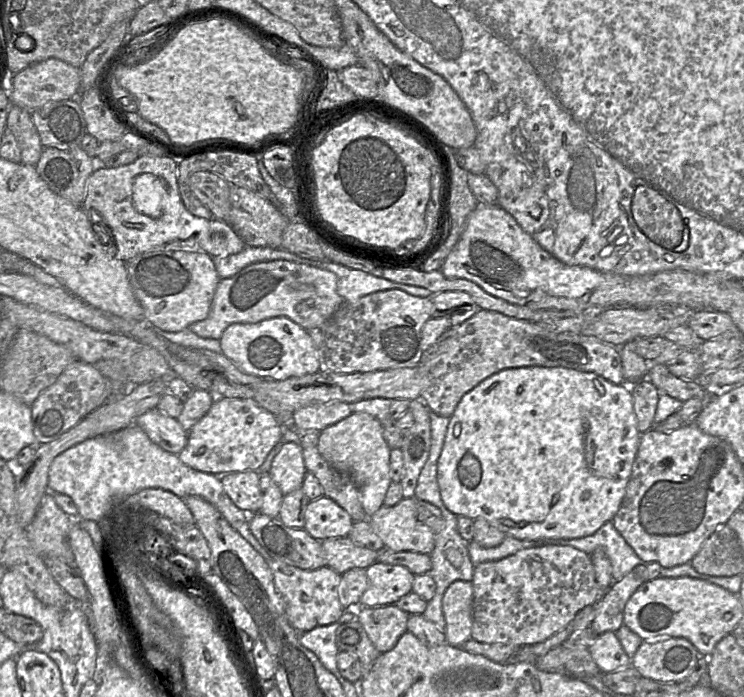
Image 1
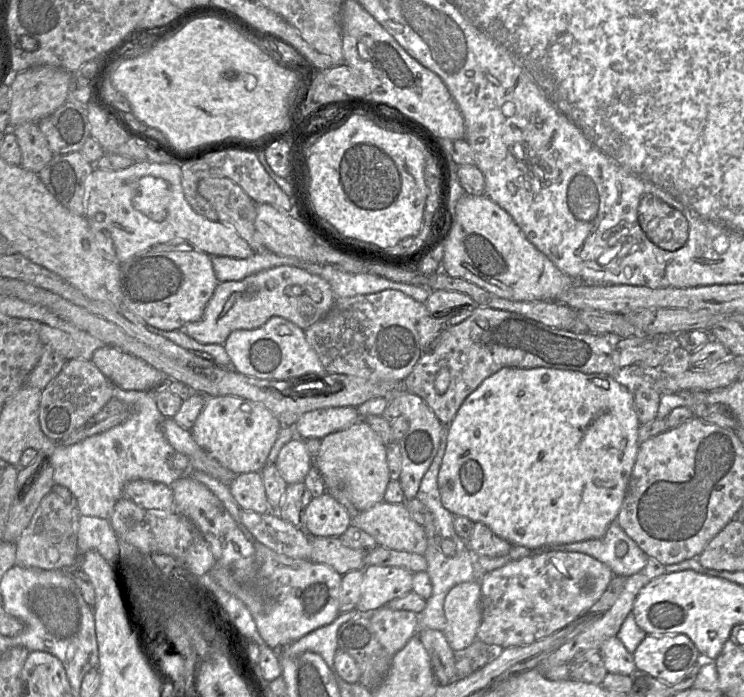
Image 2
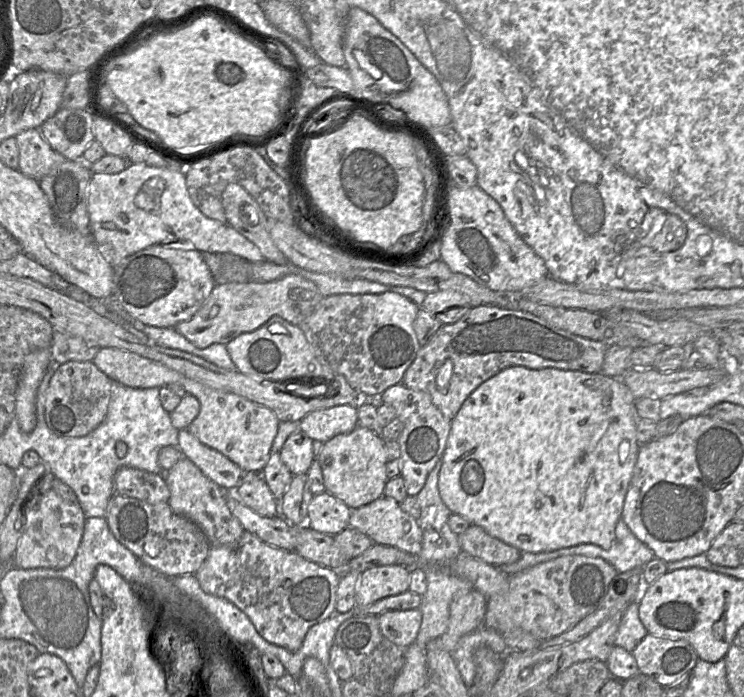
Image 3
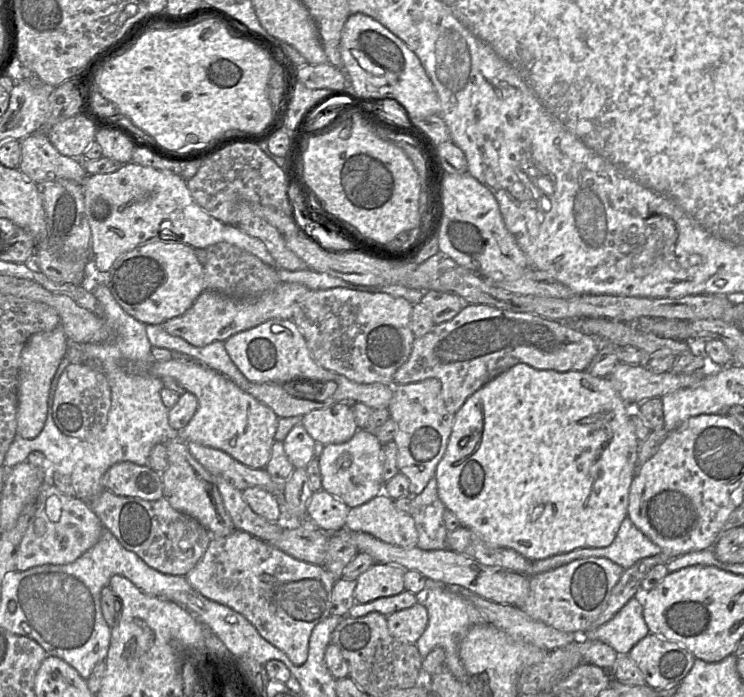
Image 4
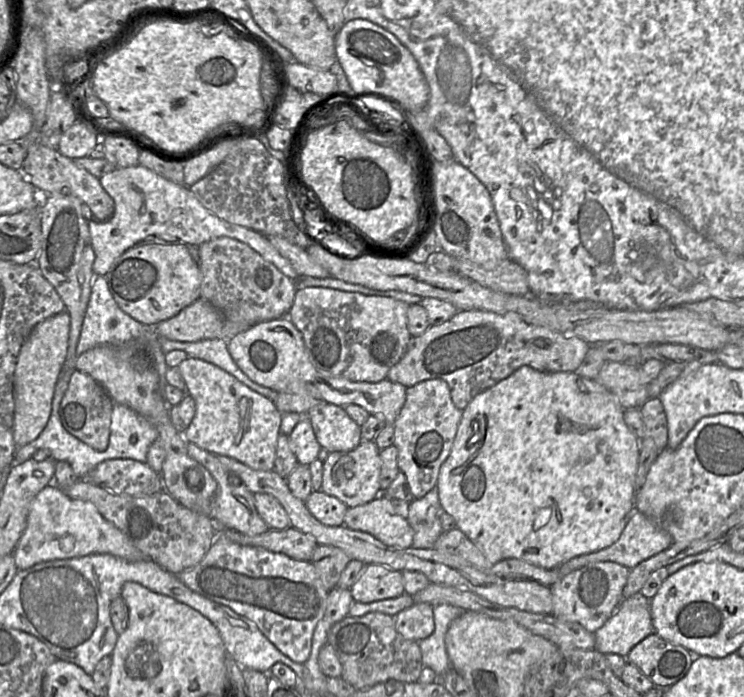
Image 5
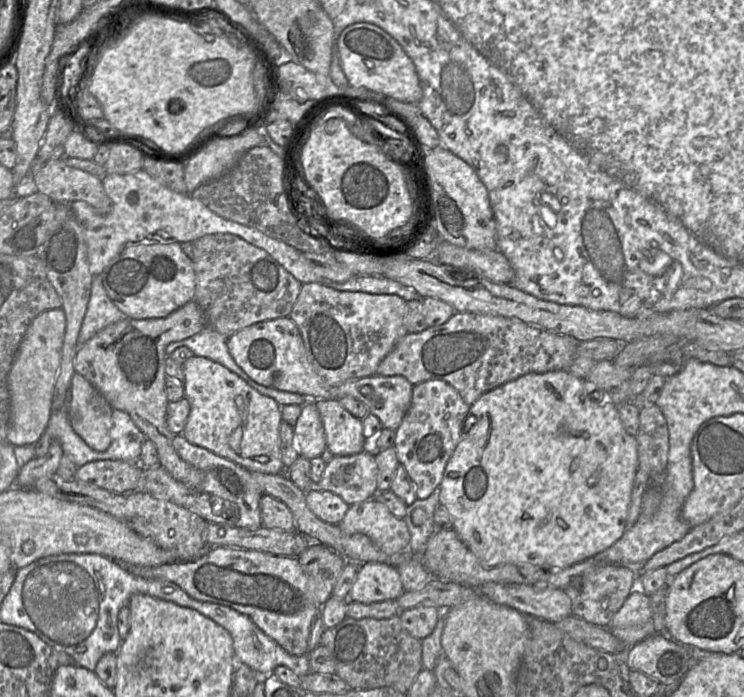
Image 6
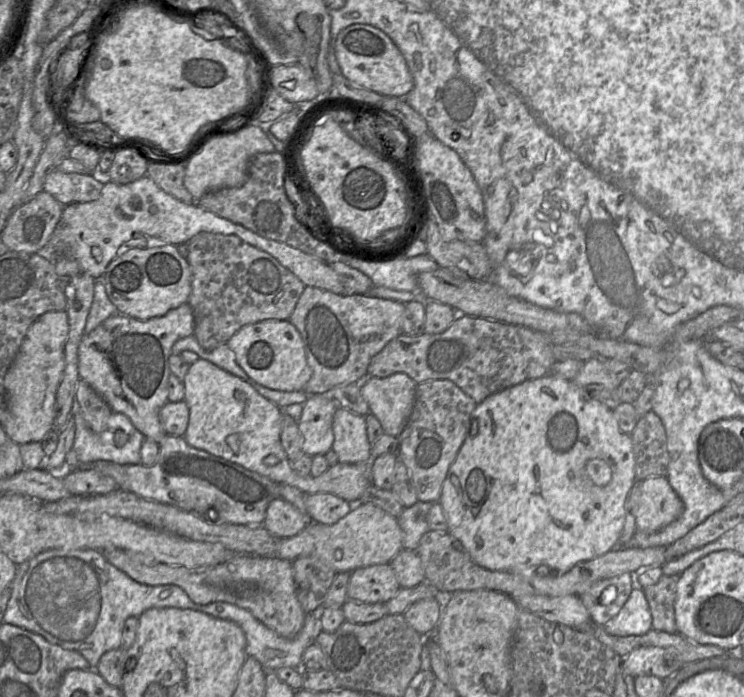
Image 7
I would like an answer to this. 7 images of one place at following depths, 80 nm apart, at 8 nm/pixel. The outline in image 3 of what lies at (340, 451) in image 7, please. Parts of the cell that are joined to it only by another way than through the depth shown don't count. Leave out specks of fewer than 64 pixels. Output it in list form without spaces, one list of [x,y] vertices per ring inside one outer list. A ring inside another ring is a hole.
[[[354,404],[316,410],[300,421],[300,430],[312,440],[323,443],[339,434],[350,433],[357,426],[358,408]]]

